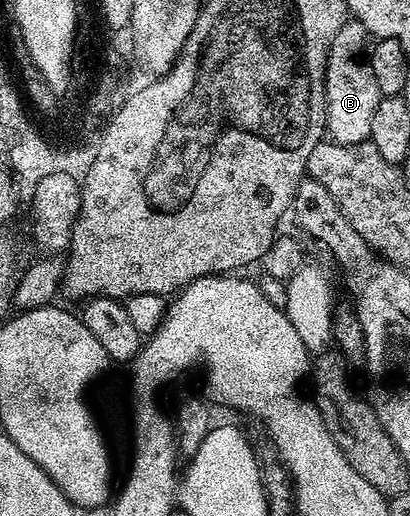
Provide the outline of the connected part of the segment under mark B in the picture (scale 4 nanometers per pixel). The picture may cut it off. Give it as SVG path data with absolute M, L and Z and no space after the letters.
M345 21L338 36L334 36L334 44L330 48L328 63L324 69L326 134L331 141L343 146L369 141L374 108L378 108L382 97L378 84L374 84L374 72L368 67L364 55L364 38L366 39L366 31L360 22Z

